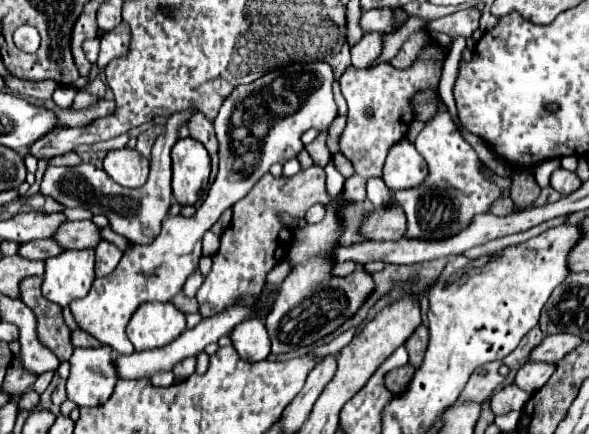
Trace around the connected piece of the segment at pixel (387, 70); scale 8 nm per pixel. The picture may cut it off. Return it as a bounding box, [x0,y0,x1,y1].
[339,43,447,201]

